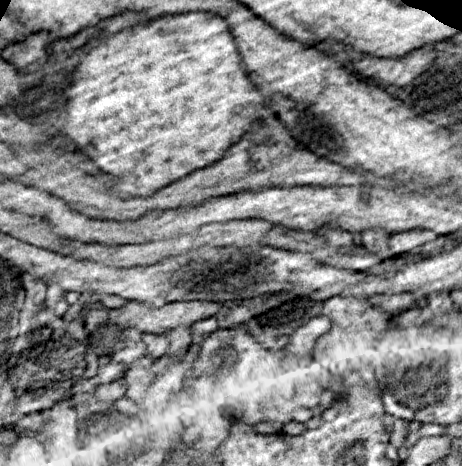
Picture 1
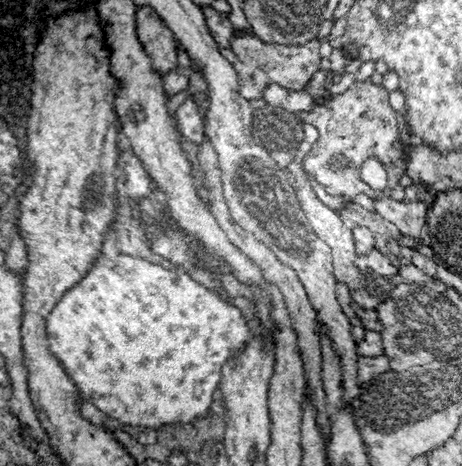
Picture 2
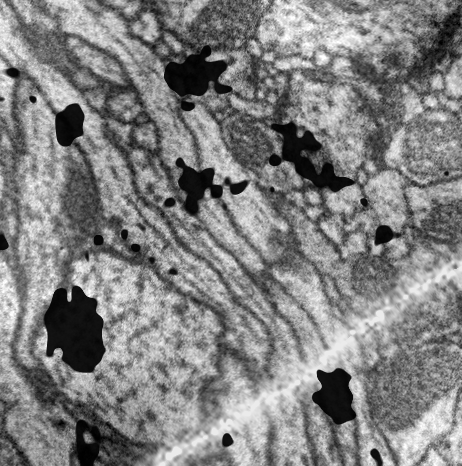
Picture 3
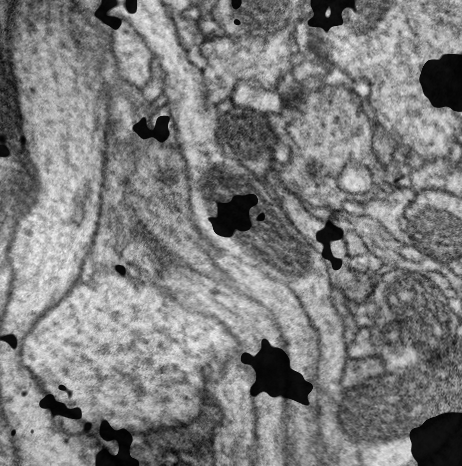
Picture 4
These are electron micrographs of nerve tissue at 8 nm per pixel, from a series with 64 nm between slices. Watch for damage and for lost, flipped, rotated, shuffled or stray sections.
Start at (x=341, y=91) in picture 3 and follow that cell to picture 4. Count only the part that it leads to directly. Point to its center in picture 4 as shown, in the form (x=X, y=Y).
(x=321, y=131)

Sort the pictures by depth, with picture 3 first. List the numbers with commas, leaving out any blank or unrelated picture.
3, 1, 2, 4

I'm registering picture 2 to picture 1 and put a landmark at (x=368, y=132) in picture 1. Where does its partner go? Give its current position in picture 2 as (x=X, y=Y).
(x=69, y=145)

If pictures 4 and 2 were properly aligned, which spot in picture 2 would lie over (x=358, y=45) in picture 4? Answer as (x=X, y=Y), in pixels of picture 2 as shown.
(x=389, y=40)

